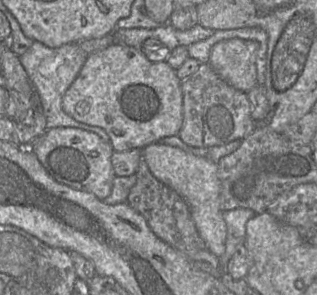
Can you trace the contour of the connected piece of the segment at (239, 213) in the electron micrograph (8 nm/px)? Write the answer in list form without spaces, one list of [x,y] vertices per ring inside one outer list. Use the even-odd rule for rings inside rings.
[[[236,208],[223,212],[223,218],[227,226],[226,248],[220,260],[221,276],[227,273],[228,262],[233,256],[238,245],[244,245],[246,241],[246,223],[256,213],[248,208]]]

